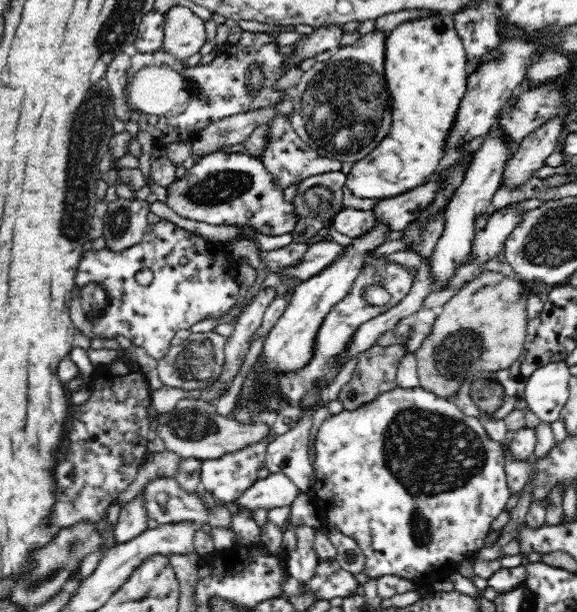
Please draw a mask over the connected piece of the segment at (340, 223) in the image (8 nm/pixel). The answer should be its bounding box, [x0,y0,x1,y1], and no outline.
[329,207,376,239]

